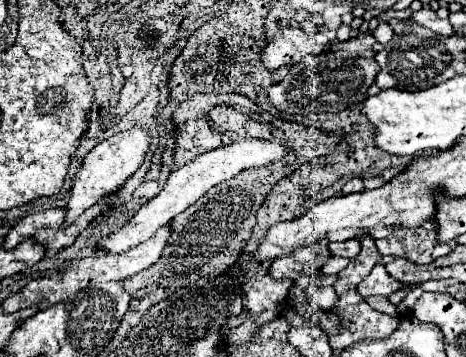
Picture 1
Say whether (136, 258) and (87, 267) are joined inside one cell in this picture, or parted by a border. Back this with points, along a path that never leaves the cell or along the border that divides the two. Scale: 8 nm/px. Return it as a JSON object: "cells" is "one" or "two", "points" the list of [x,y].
{"cells":"one","points":[[111,271]]}

